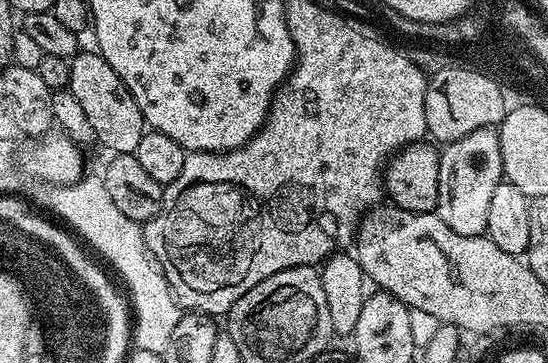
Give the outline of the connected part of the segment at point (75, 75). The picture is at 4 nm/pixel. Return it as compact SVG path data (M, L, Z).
M80 50L69 59L67 87L81 105L86 120L93 125L95 143L103 146L107 153L130 155L135 152L137 145L141 145L141 137L145 133L143 114L141 109L137 109L133 93L129 93L121 77L117 77L113 65L109 65L98 50L90 50Z

